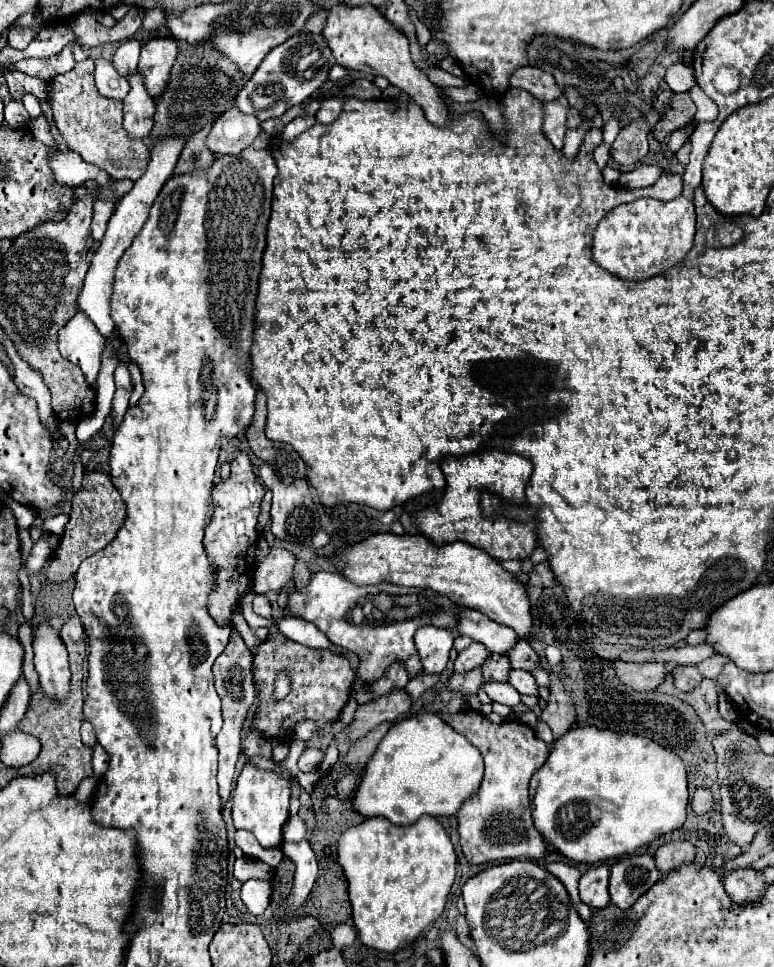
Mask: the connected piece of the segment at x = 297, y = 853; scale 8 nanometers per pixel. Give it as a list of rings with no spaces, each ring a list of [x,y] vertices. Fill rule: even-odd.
[[[303,841],[299,845],[283,845],[281,849],[295,863],[293,887],[291,887],[291,893],[283,899],[283,903],[285,905],[301,905],[307,899],[307,895],[315,883],[315,877],[317,877],[315,853],[311,851],[307,841]]]

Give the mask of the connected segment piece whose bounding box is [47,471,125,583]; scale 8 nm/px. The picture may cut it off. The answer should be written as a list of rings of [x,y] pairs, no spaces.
[[[89,471],[83,479],[81,491],[73,497],[73,509],[69,513],[69,523],[65,525],[61,543],[53,553],[51,565],[47,569],[47,577],[57,583],[73,577],[83,559],[87,559],[89,555],[97,553],[99,549],[103,549],[107,543],[113,541],[119,525],[123,523],[123,517],[125,517],[123,501],[119,493],[113,489],[109,475],[101,471]]]

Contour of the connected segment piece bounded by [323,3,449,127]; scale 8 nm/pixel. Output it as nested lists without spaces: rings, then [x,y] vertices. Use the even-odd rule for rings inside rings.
[[[337,3],[331,7],[325,29],[323,29],[323,37],[337,61],[337,65],[345,67],[347,71],[359,71],[359,73],[367,73],[367,75],[381,75],[385,79],[389,79],[391,85],[399,87],[401,91],[405,91],[417,105],[423,107],[425,117],[433,123],[433,125],[445,125],[449,119],[447,107],[441,101],[439,89],[429,81],[429,77],[411,61],[409,57],[409,41],[407,37],[393,25],[389,23],[381,11],[373,5],[345,5],[345,3]]]

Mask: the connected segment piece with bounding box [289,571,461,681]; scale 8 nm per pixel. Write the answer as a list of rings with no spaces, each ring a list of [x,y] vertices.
[[[313,573],[305,591],[293,591],[289,597],[289,609],[301,619],[317,625],[331,643],[345,647],[359,655],[359,675],[365,681],[373,681],[383,675],[387,665],[395,659],[405,661],[409,677],[422,673],[414,644],[415,631],[425,625],[441,629],[457,629],[461,607],[449,597],[439,595],[431,589],[399,587],[391,583],[377,585],[355,585],[339,573]]]

